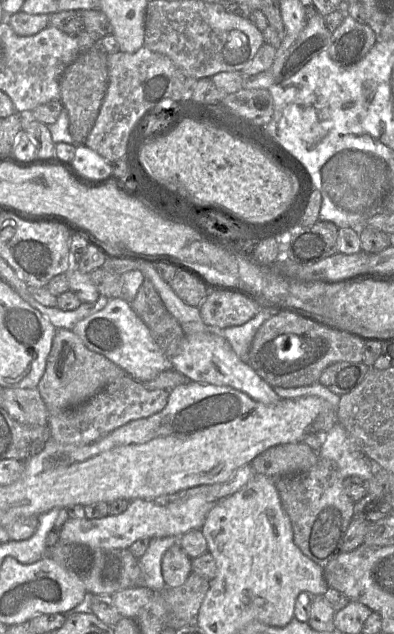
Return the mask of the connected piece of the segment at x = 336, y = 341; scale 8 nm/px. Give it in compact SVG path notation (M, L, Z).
M267 311L267 318L257 330L251 343L248 364L272 387L308 386L317 383L322 372L334 363L362 362L364 342L365 339L360 336L323 326L295 311Z

